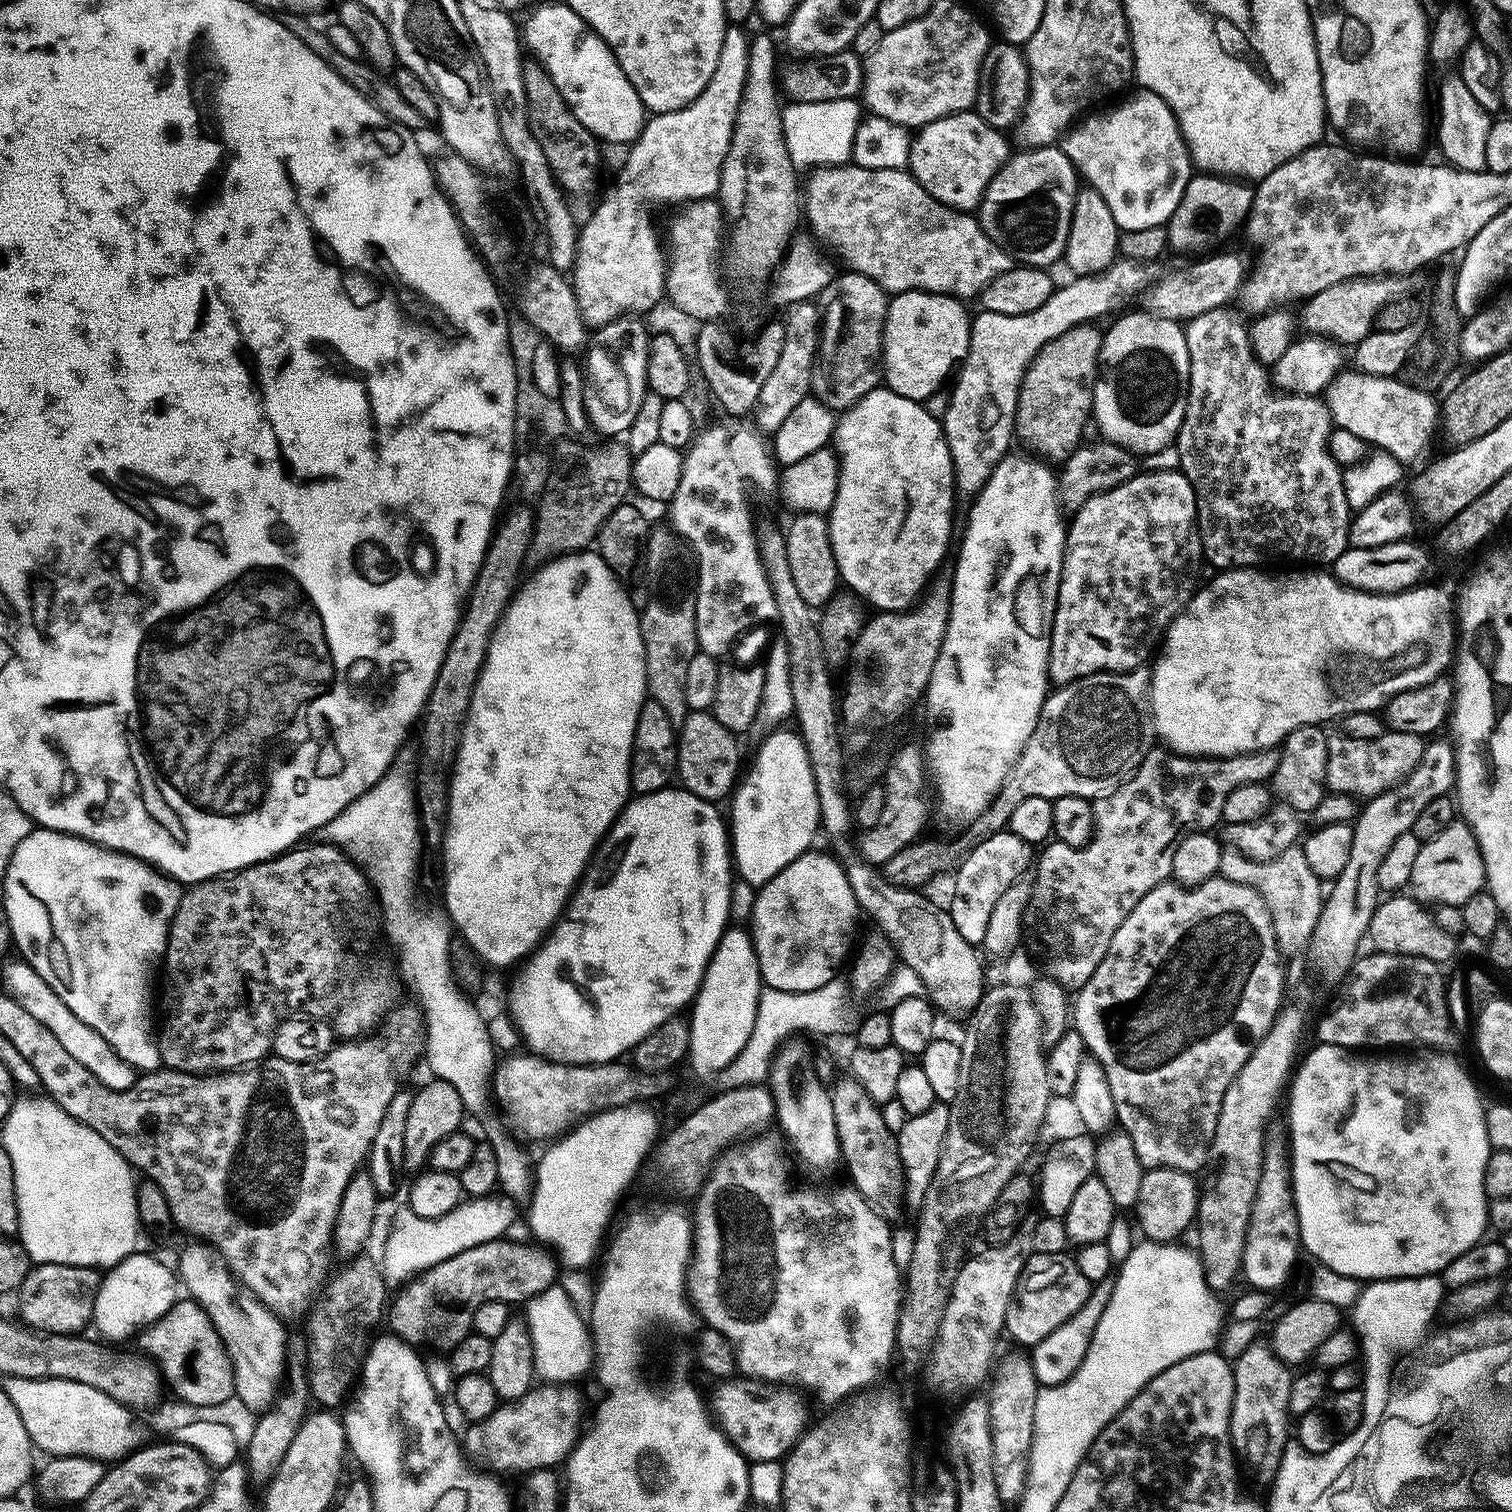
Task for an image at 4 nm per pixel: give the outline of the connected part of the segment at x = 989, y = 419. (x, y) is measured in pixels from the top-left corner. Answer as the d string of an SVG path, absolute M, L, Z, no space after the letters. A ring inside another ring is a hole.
M1117 258L1105 272L1099 272L1096 276L1076 276L1069 284L1064 284L1053 291L1052 297L1038 310L1030 314L994 314L983 310L977 311L972 316L972 338L968 347L968 357L964 359L958 375L955 377L956 385L952 388L952 397L948 400L948 409L942 415L942 427L944 437L950 450L950 458L956 475L956 487L961 493L975 494L984 487L984 484L994 474L998 462L1002 457L1009 455L1013 447L1014 433L1016 430L1016 407L1018 406L1018 394L1024 381L1024 375L1034 362L1034 358L1054 338L1066 334L1066 330L1076 328L1079 324L1099 321L1099 316L1107 312L1116 314L1121 311L1148 283L1152 276L1149 269L1135 260Z

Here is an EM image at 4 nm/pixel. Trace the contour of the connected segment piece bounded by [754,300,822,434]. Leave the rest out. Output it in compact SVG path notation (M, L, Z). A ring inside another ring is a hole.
M803 300L791 305L787 312L788 317L783 317L782 320L786 330L786 343L782 345L782 354L774 366L774 371L766 377L762 394L758 394L758 402L754 409L754 422L766 434L775 434L778 426L786 422L790 410L794 410L798 402L809 399L812 378L816 371L816 353L820 350L822 313L819 307L812 300Z

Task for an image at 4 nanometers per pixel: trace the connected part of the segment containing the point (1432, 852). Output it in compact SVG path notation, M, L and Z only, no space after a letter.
M1463 819L1453 820L1438 838L1421 843L1418 859L1414 862L1411 887L1421 901L1437 900L1440 904L1462 906L1479 892L1485 891L1484 858L1476 836Z

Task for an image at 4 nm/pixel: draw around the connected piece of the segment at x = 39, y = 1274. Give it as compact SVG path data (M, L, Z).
M37 1264L29 1267L19 1286L20 1313L23 1323L36 1330L71 1333L93 1323L96 1291L100 1289L101 1273L95 1268L69 1264Z

